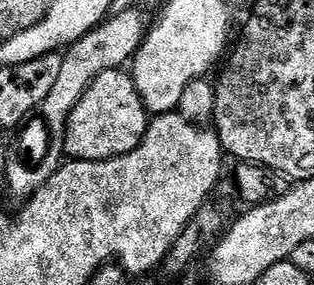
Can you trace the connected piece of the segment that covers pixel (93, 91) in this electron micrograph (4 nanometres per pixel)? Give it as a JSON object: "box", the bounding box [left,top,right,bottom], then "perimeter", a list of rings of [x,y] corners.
{"box":[65,68,148,161],"perimeter":[[[125,68],[104,71],[84,91],[66,121],[65,156],[76,161],[119,157],[141,144],[147,124],[148,110],[134,87],[133,76]]]}

